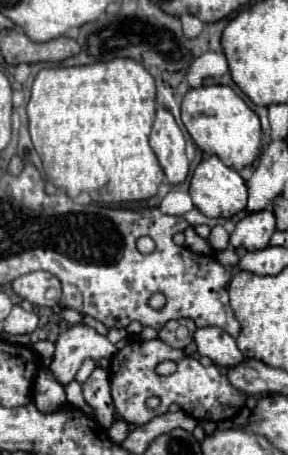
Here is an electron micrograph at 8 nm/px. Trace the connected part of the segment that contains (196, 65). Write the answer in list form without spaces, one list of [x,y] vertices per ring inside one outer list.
[[[207,51],[203,53],[201,57],[197,57],[189,69],[189,85],[191,87],[199,87],[201,81],[205,77],[221,77],[225,75],[229,69],[227,69],[227,59],[223,53],[213,53],[213,51]]]

